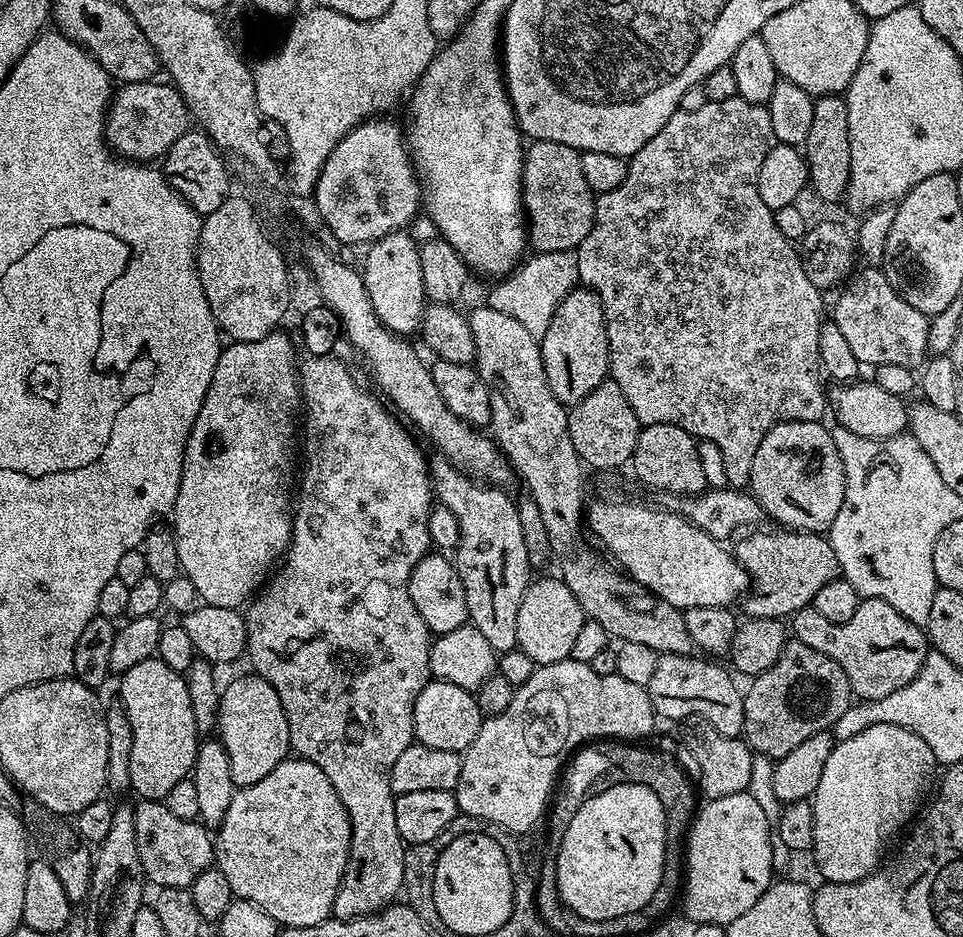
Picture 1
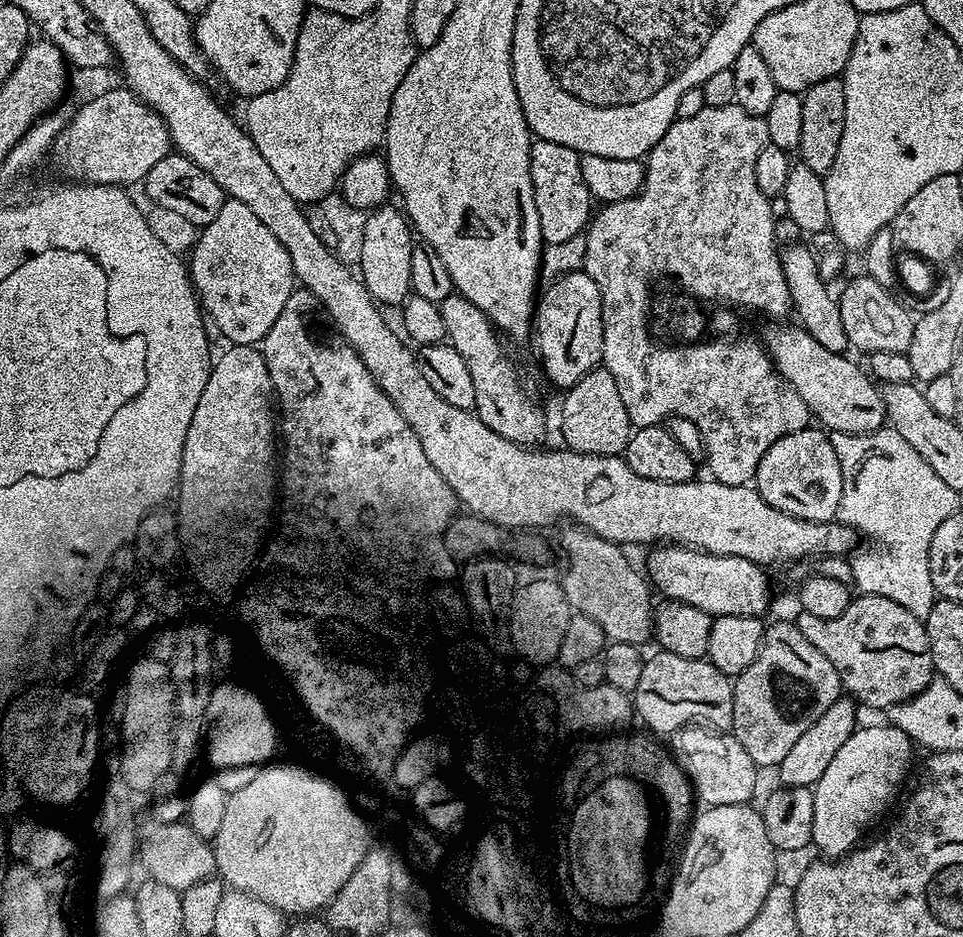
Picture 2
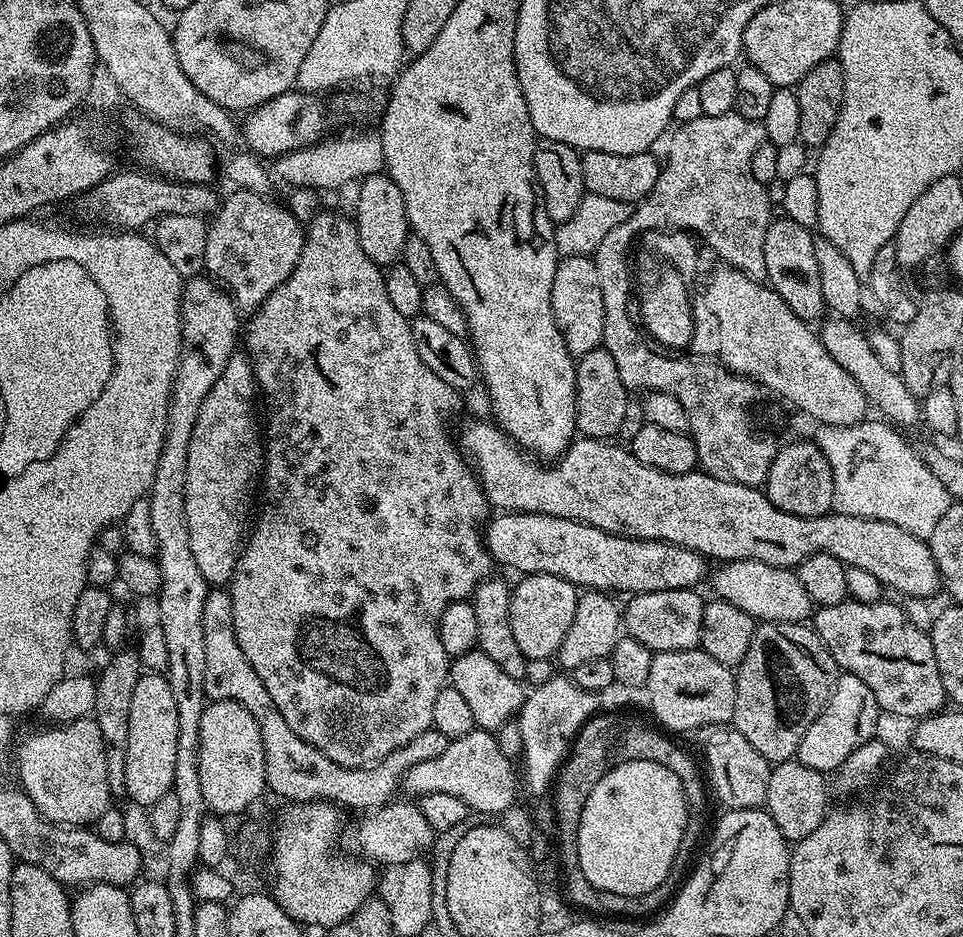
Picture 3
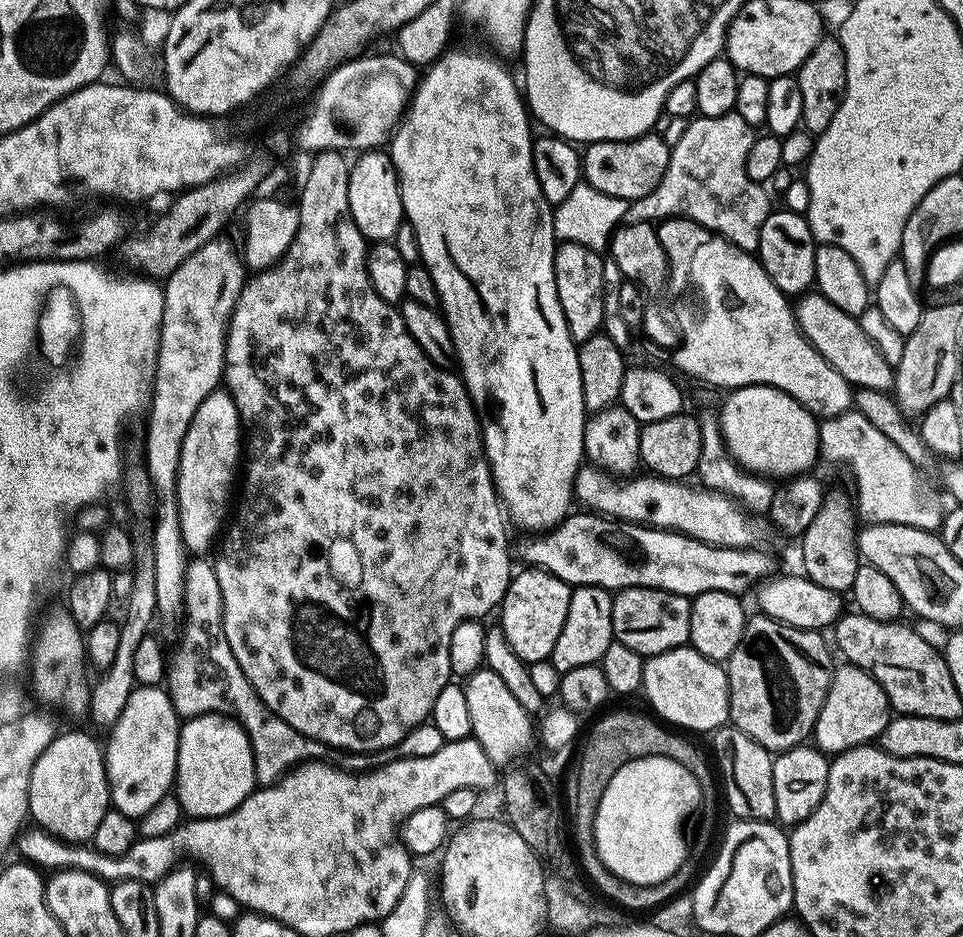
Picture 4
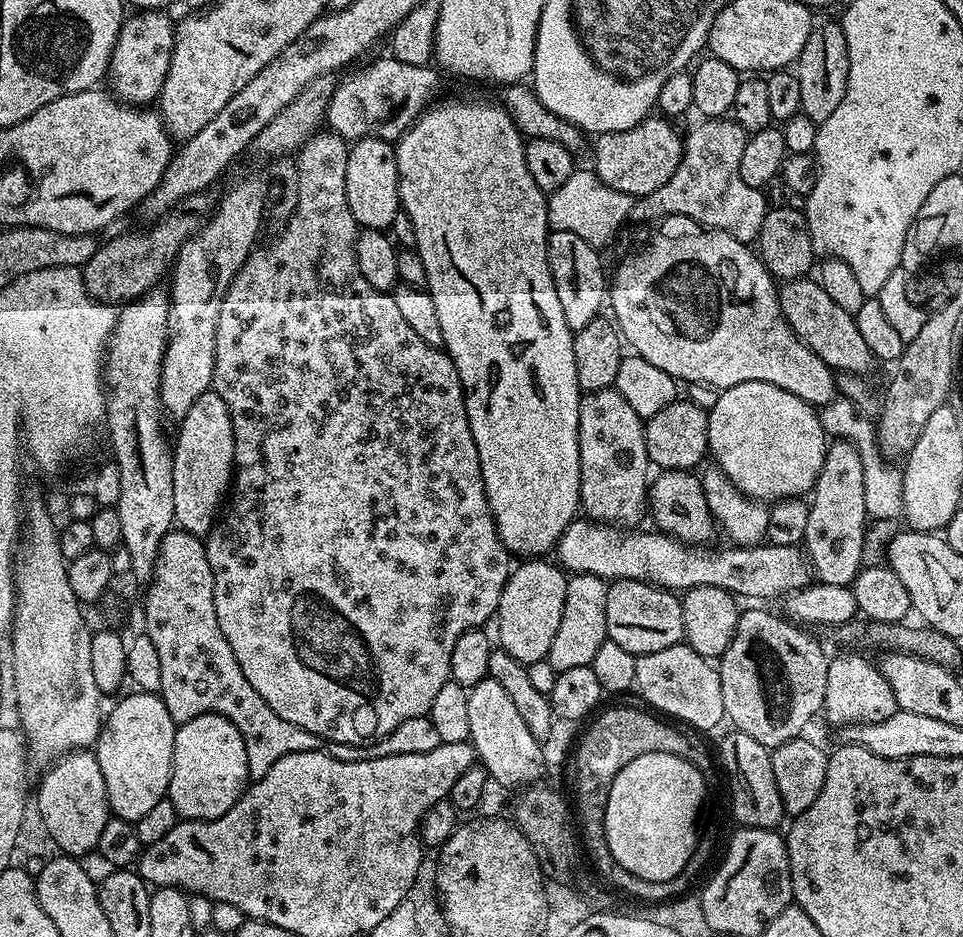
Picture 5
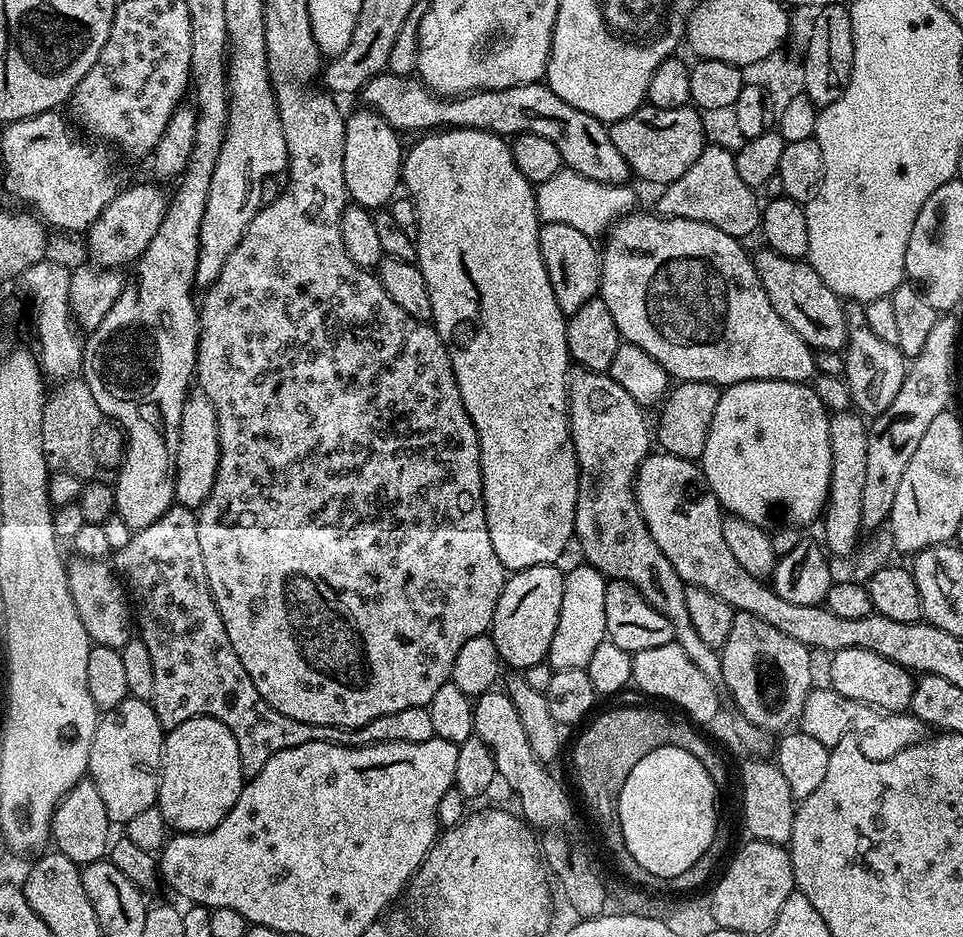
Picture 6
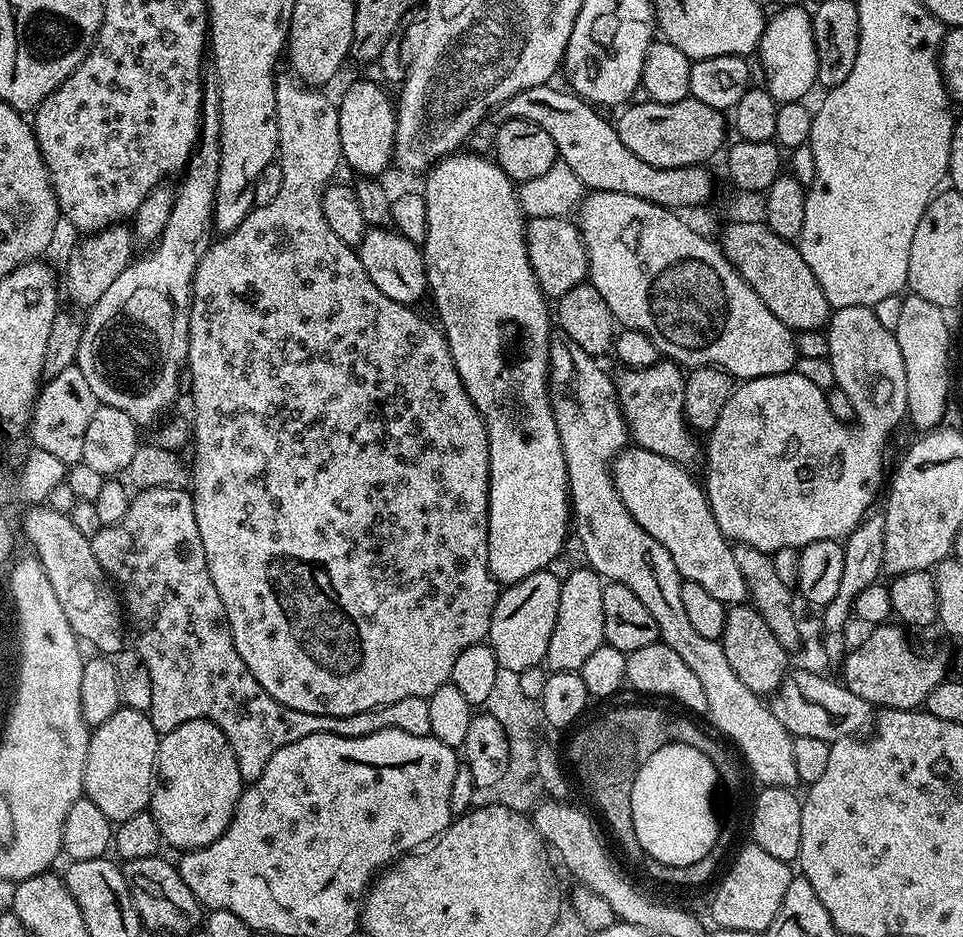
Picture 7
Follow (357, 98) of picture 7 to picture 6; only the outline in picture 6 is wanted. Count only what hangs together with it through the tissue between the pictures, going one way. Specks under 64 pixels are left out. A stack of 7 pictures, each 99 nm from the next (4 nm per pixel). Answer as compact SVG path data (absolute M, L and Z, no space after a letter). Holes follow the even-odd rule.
M363 111L349 115L344 121L344 188L351 203L361 204L369 210L380 210L397 195L396 187L399 189L402 184L401 137L378 113Z

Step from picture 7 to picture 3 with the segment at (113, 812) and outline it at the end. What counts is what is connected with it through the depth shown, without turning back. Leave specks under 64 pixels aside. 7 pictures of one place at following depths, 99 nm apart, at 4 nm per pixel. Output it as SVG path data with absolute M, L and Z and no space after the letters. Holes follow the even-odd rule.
M164 674L141 675L138 686L134 686L134 698L130 698L130 728L124 750L124 790L127 799L147 806L158 802L162 794L172 791L174 782L174 758L178 754L178 710L174 706L174 694Z

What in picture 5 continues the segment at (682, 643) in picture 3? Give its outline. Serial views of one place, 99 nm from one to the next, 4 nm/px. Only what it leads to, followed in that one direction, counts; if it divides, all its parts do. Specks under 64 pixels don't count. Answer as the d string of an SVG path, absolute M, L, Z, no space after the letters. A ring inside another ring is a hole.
M613 580L606 590L606 630L608 639L637 657L666 650L684 640L680 596L646 580Z

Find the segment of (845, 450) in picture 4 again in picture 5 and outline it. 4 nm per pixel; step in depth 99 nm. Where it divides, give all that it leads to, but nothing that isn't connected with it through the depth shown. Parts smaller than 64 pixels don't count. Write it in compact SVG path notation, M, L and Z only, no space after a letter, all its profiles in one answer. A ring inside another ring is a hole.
M833 398L819 409L820 421L825 433L837 440L851 440L862 454L862 470L866 474L866 510L873 521L892 520L904 510L902 502L902 472L899 467L891 468L876 442L876 430L873 421L861 416L849 400ZM888 463L888 464L887 464Z

